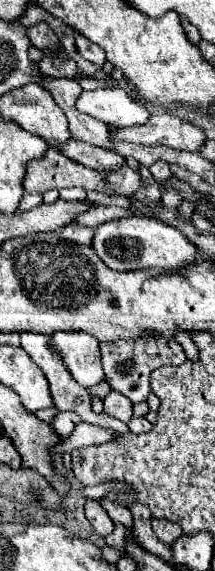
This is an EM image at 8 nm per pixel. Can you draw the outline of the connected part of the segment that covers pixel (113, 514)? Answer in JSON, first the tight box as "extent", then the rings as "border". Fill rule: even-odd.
{"extent":[100,500,132,530],"border":[[[100,500],[100,504],[104,506],[104,510],[108,512],[108,516],[114,520],[114,522],[122,522],[126,526],[126,530],[130,528],[130,520],[132,520],[132,514],[128,508],[116,504],[116,502],[110,502],[110,500]]]}

